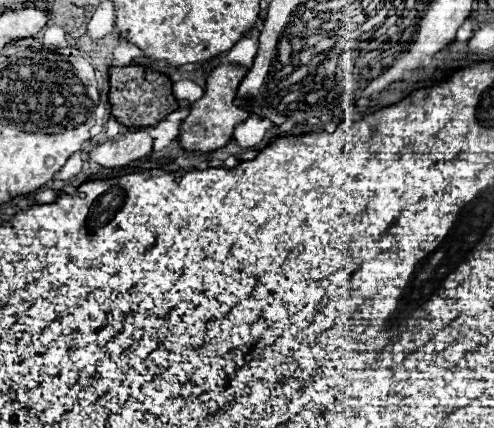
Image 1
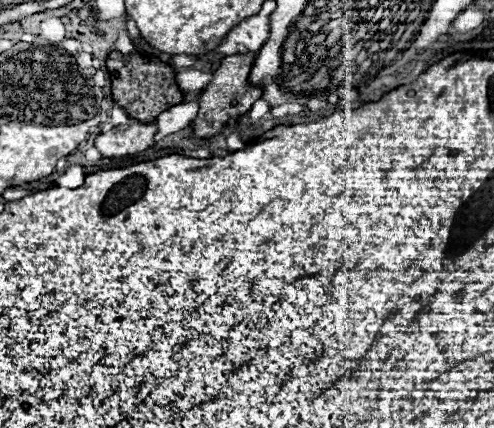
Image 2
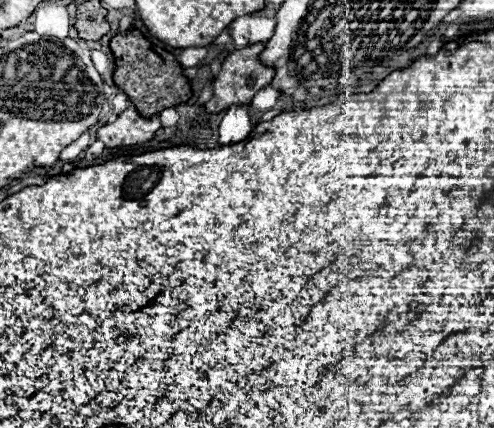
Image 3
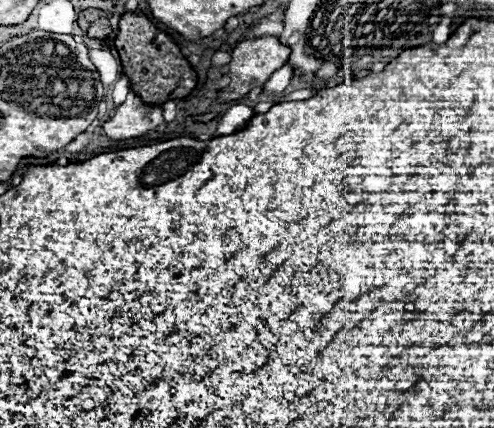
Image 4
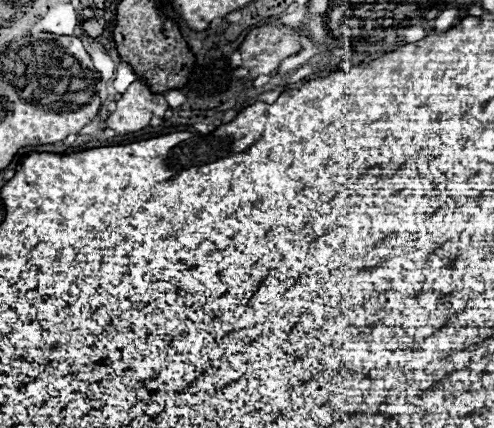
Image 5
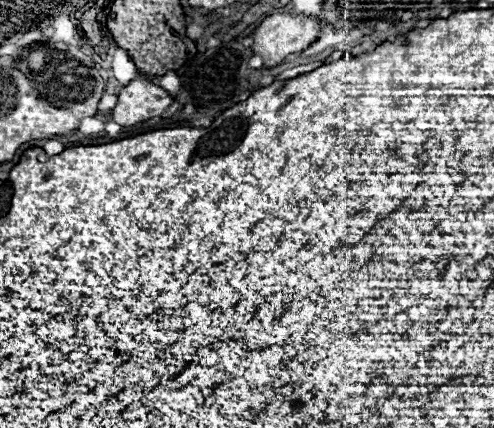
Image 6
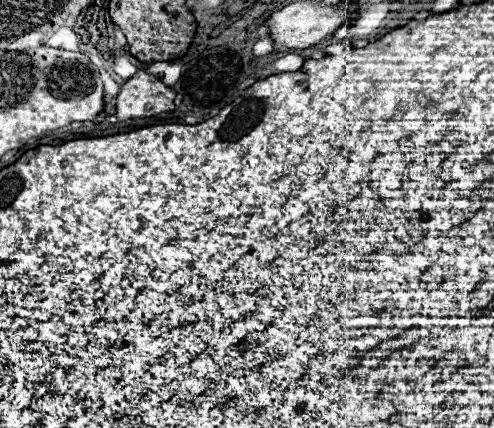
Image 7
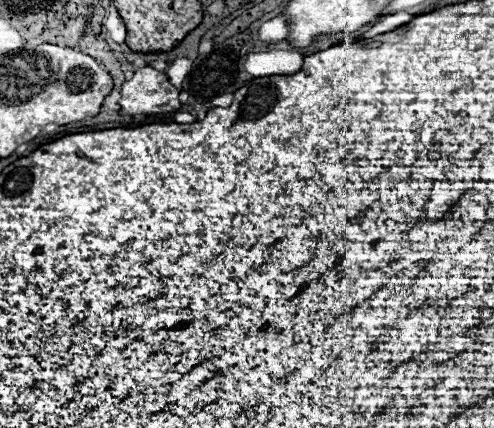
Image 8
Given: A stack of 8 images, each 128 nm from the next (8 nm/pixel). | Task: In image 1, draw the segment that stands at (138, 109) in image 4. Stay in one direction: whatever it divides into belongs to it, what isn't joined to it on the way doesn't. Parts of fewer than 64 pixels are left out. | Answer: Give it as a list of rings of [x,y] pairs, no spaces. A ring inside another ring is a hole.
[[[146,130],[118,134],[116,138],[96,146],[90,152],[90,158],[106,168],[126,166],[138,158],[144,158],[152,152],[152,136]]]

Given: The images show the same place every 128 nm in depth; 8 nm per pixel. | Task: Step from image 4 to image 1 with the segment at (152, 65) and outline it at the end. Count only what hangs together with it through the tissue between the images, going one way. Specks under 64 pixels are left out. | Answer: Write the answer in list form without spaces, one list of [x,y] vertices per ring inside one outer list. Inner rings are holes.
[[[112,66],[110,68],[110,114],[116,118],[122,126],[128,128],[148,128],[156,126],[160,120],[164,120],[168,114],[178,110],[178,102],[172,96],[172,82],[168,76],[146,70],[142,66]]]

